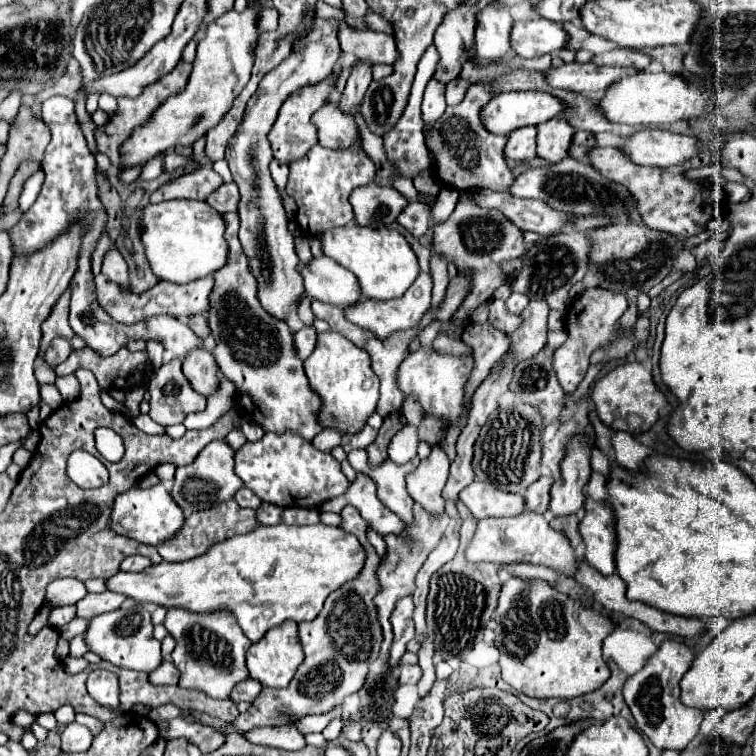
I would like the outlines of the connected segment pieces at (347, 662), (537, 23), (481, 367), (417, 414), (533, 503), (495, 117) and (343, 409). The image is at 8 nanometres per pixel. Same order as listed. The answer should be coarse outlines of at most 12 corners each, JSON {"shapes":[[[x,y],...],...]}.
{"shapes":[[[345,505],[341,529],[365,571],[299,623],[305,661],[263,689],[237,733],[329,713],[363,685],[383,631],[373,597],[379,555]],[[549,19],[517,21],[511,35],[519,57],[565,49],[569,33]],[[489,323],[467,325],[461,339],[473,349],[469,397],[509,347],[505,333]],[[405,399],[403,415],[417,427],[423,419],[419,403]],[[551,477],[537,479],[525,491],[525,511],[545,513]],[[545,91],[497,93],[481,111],[497,135],[563,115]],[[319,333],[305,373],[323,427],[359,433],[375,411],[369,355]]]}

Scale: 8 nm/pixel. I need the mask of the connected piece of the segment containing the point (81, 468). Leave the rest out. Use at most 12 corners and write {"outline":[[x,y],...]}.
{"outline":[[74,451],[67,475],[82,489],[109,481],[97,457]]}

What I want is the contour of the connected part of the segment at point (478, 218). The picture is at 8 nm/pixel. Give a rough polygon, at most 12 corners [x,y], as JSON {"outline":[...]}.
{"outline":[[463,191],[433,227],[433,245],[473,275],[453,321],[469,319],[503,283],[501,261],[523,233]]}

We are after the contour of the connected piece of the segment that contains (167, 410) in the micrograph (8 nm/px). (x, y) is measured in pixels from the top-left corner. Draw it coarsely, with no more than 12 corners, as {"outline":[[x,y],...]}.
{"outline":[[181,359],[163,363],[149,381],[151,419],[183,423],[203,411],[181,371]]}

